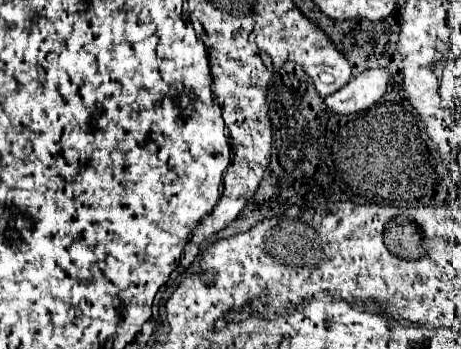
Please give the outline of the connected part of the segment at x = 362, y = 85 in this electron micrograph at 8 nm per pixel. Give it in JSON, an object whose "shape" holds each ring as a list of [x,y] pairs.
{"shape":[[[368,69],[348,81],[334,95],[326,97],[326,105],[334,113],[356,113],[372,107],[386,93],[390,83],[390,69]]]}

